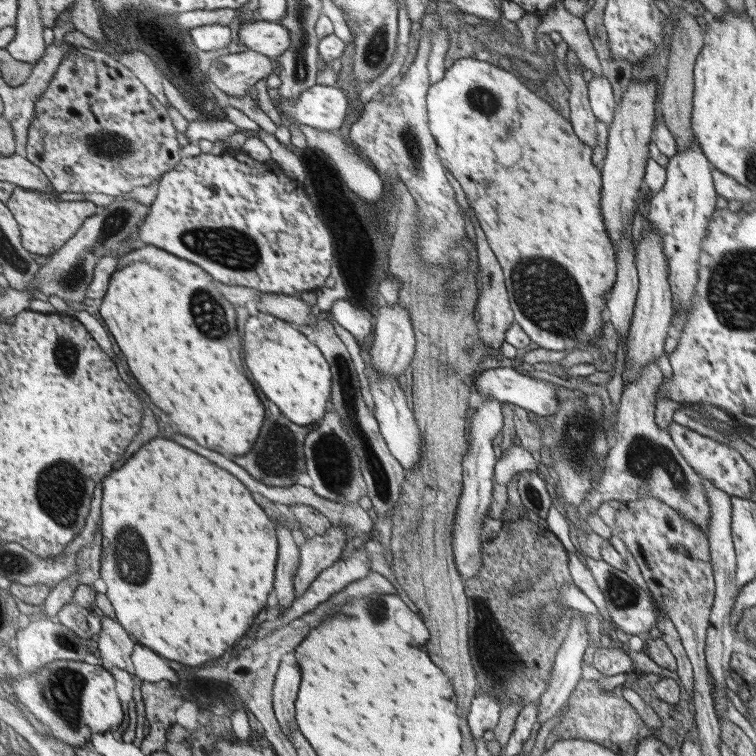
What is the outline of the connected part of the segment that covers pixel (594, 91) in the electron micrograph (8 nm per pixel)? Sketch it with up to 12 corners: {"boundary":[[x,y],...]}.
{"boundary":[[603,76],[587,80],[591,113],[609,126],[616,106]]}

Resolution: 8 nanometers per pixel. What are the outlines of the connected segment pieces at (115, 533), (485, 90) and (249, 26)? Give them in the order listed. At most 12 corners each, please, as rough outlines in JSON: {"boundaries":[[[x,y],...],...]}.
{"boundaries":[[[155,438],[103,482],[139,644],[223,657],[271,592],[247,486]],[[455,60],[426,108],[514,324],[591,345],[616,277],[566,118]],[[261,19],[242,23],[249,50],[269,59],[292,42],[284,25]]]}

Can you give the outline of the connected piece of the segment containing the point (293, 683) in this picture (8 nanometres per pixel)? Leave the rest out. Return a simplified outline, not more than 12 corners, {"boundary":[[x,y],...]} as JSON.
{"boundary":[[279,662],[271,691],[272,710],[288,740],[299,666]]}

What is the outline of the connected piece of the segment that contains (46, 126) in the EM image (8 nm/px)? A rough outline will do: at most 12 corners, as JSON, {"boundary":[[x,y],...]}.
{"boundary":[[72,48],[27,158],[59,193],[119,196],[181,163],[170,113]]}

